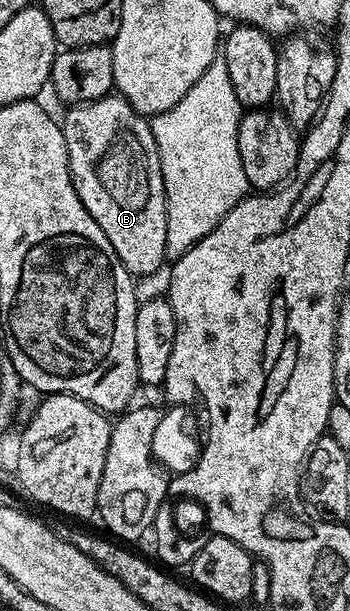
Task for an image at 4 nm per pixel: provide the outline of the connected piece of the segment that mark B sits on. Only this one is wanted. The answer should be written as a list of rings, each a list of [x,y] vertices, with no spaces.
[[[111,94],[87,104],[76,104],[67,107],[65,111],[66,117],[61,117],[60,123],[64,142],[68,146],[70,177],[76,186],[76,194],[80,194],[80,202],[84,202],[88,214],[92,214],[92,218],[96,218],[96,226],[100,226],[100,230],[104,230],[104,238],[108,238],[108,242],[112,242],[112,250],[116,250],[120,262],[128,269],[131,276],[141,278],[141,276],[152,275],[162,263],[167,263],[168,257],[166,254],[166,191],[164,190],[164,178],[160,166],[160,154],[156,146],[156,138],[150,129],[150,120],[139,114],[124,97],[117,94]]]

